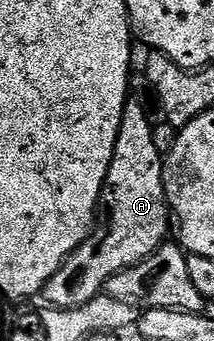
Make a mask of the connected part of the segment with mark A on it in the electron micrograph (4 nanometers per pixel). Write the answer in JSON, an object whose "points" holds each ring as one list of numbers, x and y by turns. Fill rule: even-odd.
{"points":[[129,100,121,116,121,132,117,132,117,148,109,164,109,176,103,185,101,199,102,222,63,262,63,266,45,284,43,293,51,304,81,308,98,294,104,293,109,276,145,262,168,241,167,229,172,229,173,215,167,204,163,183,163,159,153,144,154,125,148,107]]}

